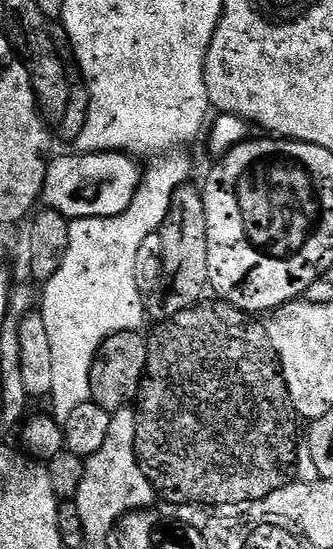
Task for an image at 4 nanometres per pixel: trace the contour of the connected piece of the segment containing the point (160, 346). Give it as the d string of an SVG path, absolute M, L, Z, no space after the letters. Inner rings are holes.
M215 301L216 303L201 302L195 307L178 313L178 317L168 319L159 324L153 335L147 336L148 360L146 361L146 373L140 386L140 392L136 394L134 410L136 413L136 456L142 473L150 481L157 496L161 500L172 503L171 505L203 505L208 509L229 509L239 503L250 505L259 499L270 497L278 489L282 489L287 483L293 482L296 475L296 423L298 416L292 410L290 393L286 389L284 374L280 368L280 358L276 356L274 345L268 336L267 326L259 323L259 318L253 317L249 312L240 311L237 307L231 307L229 303Z

